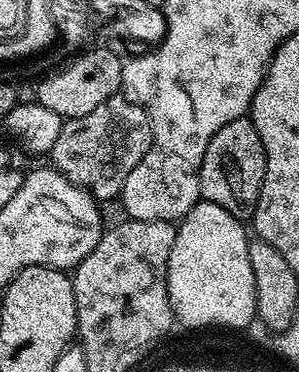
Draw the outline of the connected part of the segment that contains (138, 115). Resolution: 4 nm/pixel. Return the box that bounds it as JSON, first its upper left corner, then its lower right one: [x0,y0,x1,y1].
[51,94,153,202]

